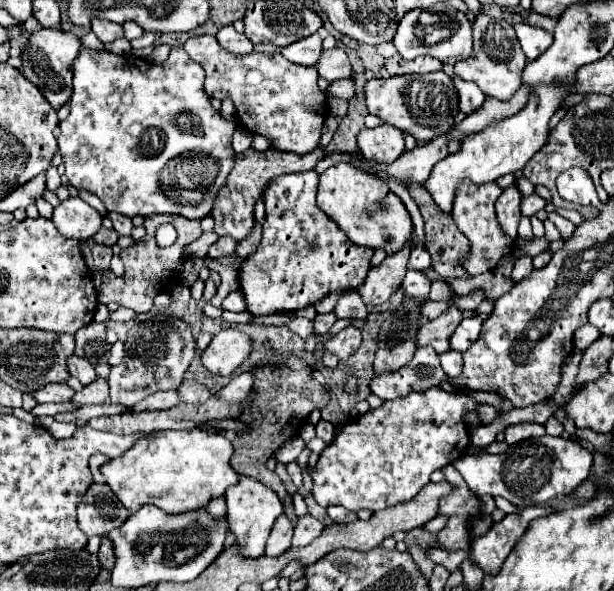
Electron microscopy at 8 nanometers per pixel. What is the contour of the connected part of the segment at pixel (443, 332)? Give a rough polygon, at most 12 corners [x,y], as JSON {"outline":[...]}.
{"outline":[[449,305],[417,329],[417,347],[449,351],[449,337],[461,321]]}

